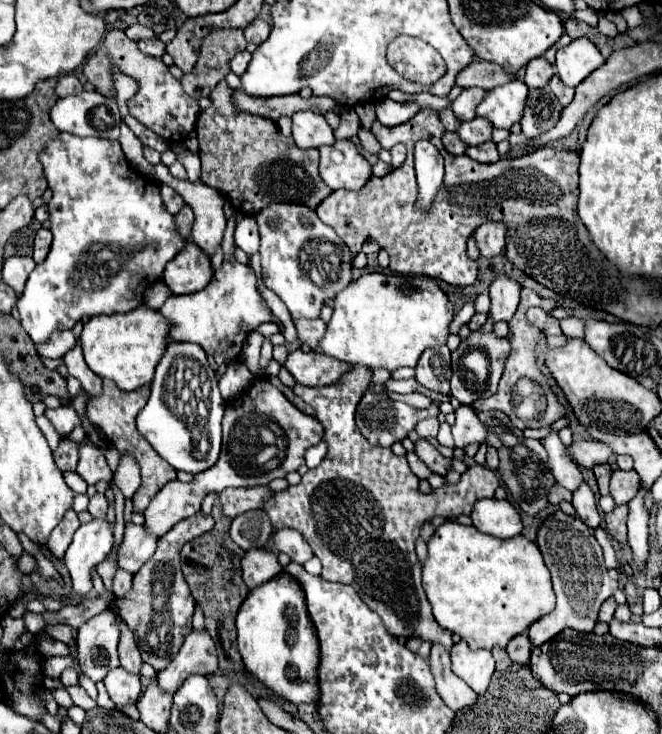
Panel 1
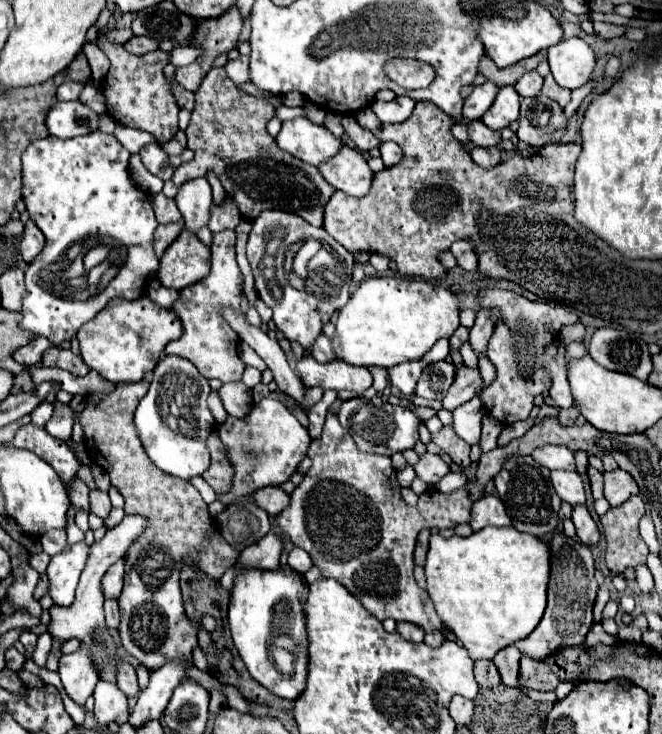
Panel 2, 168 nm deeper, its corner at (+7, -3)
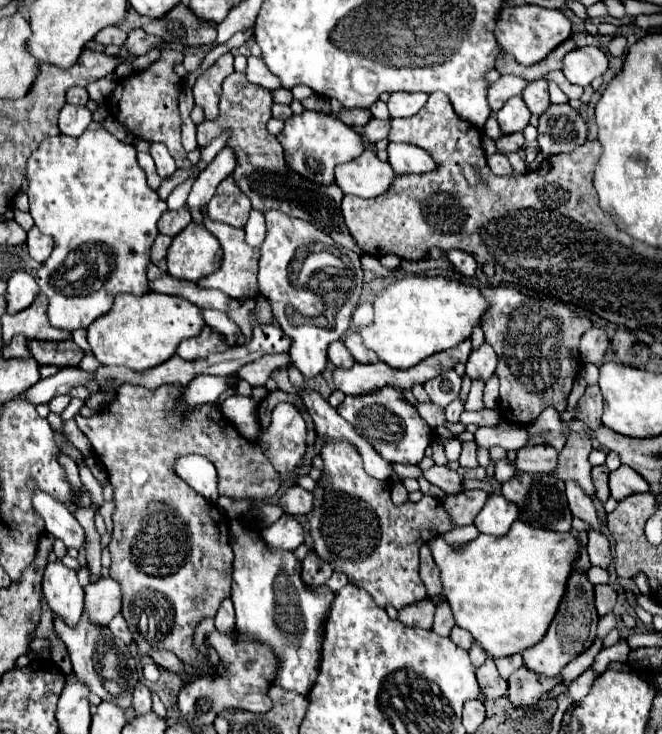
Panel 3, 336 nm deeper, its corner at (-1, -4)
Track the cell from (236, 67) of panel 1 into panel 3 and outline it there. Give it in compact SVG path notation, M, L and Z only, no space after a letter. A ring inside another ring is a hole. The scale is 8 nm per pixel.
M249 57L247 59L247 71L245 71L247 79L255 85L261 85L269 91L273 89L279 89L281 87L281 81L277 81L277 77L267 69L267 65L263 63L261 57Z

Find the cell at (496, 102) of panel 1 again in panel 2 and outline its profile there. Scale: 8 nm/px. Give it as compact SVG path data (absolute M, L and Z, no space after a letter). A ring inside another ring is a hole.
M505 86L499 90L493 106L483 114L483 122L493 130L507 128L513 120L519 118L519 94L513 86Z

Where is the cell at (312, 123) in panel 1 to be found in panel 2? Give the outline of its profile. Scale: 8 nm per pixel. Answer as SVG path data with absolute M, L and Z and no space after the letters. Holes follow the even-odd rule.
M303 116L283 122L275 140L279 148L313 166L333 158L343 146L343 142L337 140L325 126L317 126Z

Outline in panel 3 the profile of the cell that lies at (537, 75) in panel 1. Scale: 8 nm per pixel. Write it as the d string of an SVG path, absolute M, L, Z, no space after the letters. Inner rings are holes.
M545 79L531 81L523 91L523 99L525 99L531 113L535 113L535 115L543 113L551 103L549 101L549 91L547 91L547 81Z

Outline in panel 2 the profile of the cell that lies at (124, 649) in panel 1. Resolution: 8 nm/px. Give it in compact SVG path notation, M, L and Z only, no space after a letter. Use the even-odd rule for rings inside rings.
M123 660L117 662L117 686L127 694L127 696L137 696L139 686L137 686L137 674L135 668Z

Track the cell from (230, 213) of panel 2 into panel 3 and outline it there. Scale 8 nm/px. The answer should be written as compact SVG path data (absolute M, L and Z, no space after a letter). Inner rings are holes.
M231 177L221 181L215 197L207 205L209 219L231 225L231 227L239 227L239 229L245 227L245 223L249 219L249 211L251 211L249 197L245 193L241 193L241 189L237 189L237 185Z

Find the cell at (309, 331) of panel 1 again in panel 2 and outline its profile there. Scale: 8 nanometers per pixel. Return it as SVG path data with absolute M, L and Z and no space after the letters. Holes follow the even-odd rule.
M321 334L321 336L315 340L315 344L313 344L313 348L309 350L309 354L311 354L317 362L329 362L329 360L335 358L335 356L333 356L333 348L331 348L331 340L329 340L325 334Z

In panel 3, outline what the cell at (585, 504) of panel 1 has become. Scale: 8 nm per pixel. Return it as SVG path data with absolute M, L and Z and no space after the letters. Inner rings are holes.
M589 529L589 559L591 559L591 565L599 565L603 569L607 569L607 565L611 563L611 551L609 551L609 541L607 537L597 531L597 529Z

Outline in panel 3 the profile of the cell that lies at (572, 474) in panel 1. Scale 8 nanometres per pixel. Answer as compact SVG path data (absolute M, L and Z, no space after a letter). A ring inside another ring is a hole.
M565 481L565 495L567 495L567 501L569 501L569 509L573 515L581 517L583 521L587 521L589 525L599 525L599 519L597 519L597 511L593 507L593 501L591 497L575 483L575 481Z

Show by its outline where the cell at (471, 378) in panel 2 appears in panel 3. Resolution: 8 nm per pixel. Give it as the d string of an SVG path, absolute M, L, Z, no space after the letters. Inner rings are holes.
M455 399L451 405L447 405L445 407L445 417L447 417L447 421L451 421L451 423L457 423L459 421L459 415L463 413L463 401L461 399Z

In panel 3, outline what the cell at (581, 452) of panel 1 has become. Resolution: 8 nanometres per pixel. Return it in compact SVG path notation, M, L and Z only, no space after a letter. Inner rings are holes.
M537 445L533 449L523 447L517 451L515 467L525 473L555 473L559 465L559 451L551 445Z

